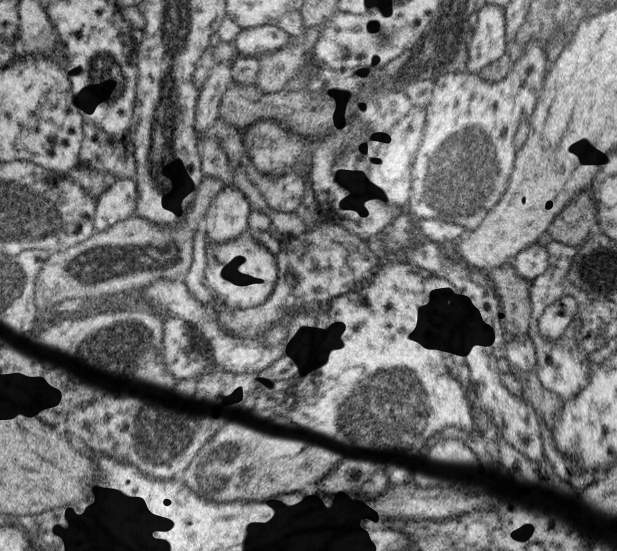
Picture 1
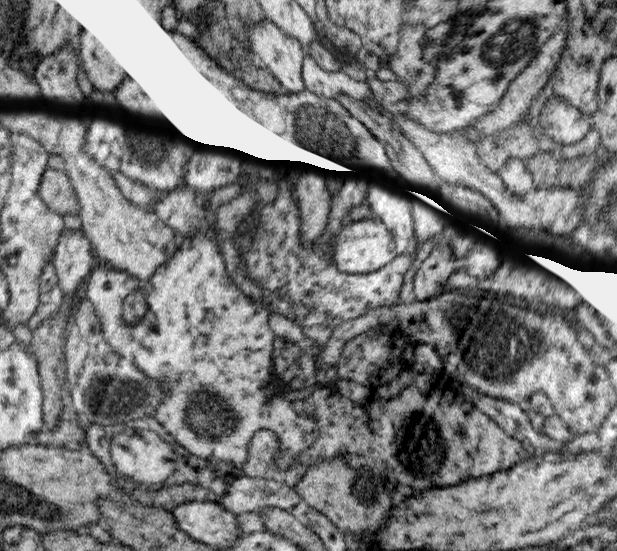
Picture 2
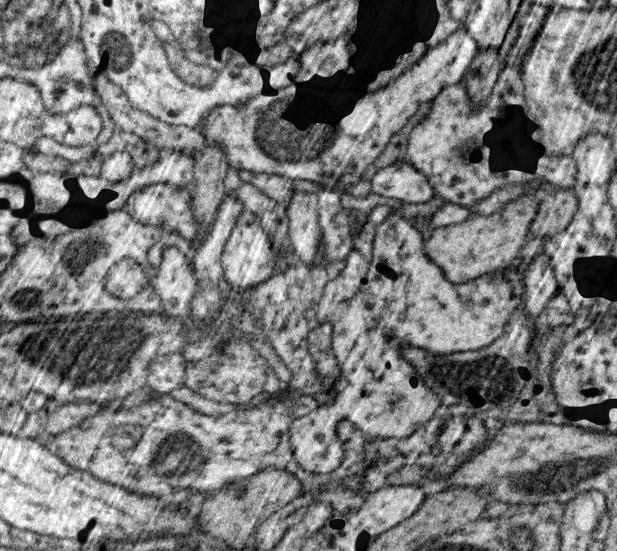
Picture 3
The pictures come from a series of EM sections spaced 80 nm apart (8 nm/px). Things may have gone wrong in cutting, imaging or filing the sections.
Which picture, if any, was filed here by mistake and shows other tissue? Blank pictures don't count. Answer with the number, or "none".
none

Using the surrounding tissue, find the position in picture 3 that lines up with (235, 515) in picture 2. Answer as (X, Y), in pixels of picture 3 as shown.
(371, 500)

